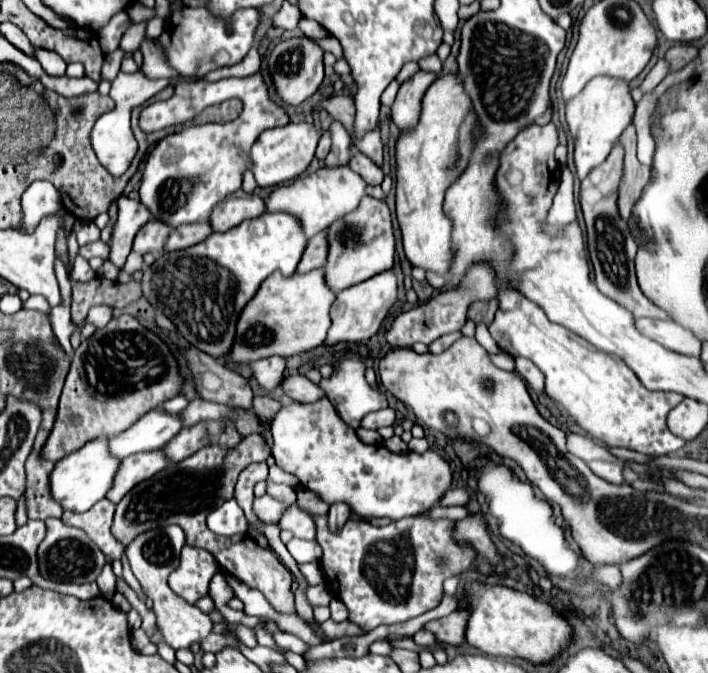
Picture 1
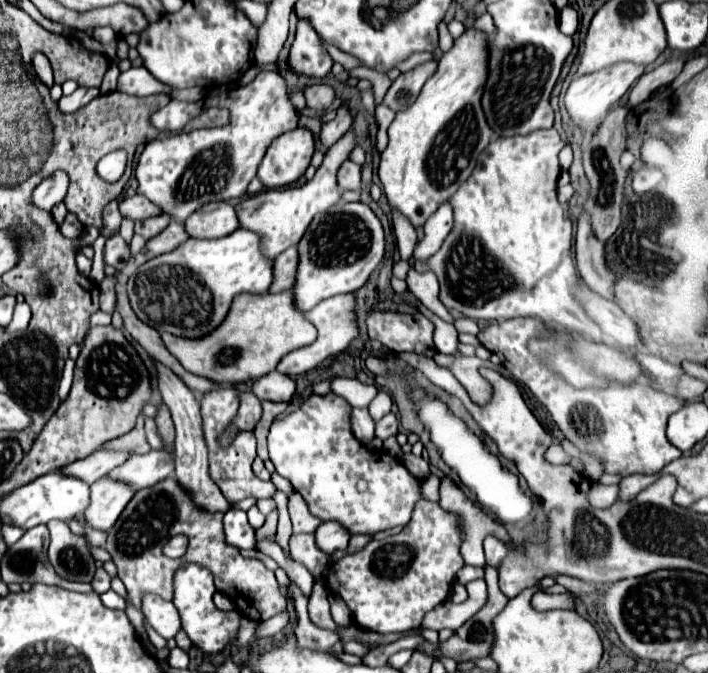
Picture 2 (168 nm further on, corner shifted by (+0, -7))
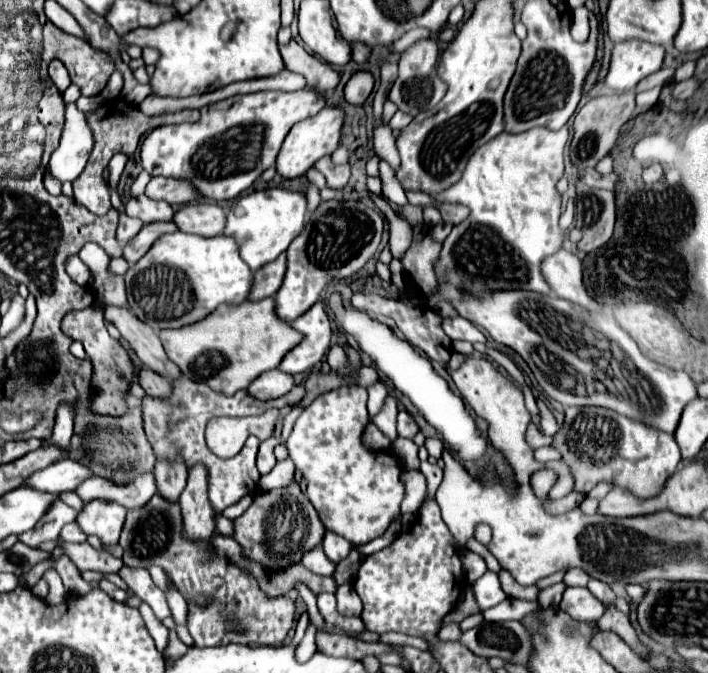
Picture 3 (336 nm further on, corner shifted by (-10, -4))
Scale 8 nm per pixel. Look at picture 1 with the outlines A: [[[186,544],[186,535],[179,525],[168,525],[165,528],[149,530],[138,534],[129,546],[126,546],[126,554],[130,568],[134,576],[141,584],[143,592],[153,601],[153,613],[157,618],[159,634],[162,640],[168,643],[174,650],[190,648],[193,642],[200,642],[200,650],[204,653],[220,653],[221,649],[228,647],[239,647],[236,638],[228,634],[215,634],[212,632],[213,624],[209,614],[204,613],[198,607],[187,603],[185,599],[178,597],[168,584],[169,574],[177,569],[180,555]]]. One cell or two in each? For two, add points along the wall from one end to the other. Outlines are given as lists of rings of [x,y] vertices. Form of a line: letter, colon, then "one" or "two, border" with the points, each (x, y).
A: one

